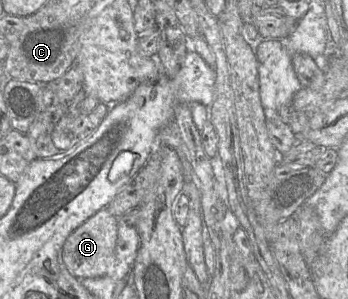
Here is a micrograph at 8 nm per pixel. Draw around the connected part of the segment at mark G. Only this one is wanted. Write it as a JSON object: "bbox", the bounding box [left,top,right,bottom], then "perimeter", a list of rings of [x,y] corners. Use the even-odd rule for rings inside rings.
{"bbox":[62,208,118,278],"perimeter":[[[104,208],[77,227],[65,240],[62,261],[76,278],[96,278],[107,274],[114,263],[114,252],[118,233],[117,217]]]}

